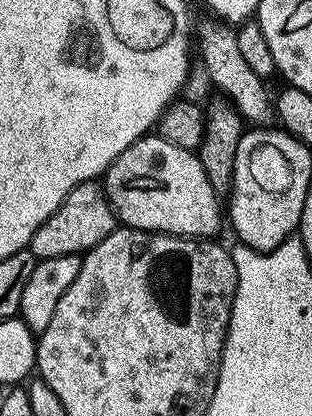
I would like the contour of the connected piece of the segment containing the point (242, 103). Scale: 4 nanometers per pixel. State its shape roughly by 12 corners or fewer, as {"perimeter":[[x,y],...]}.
{"perimeter":[[210,18],[197,52],[216,89],[251,126],[273,120],[264,77],[241,55],[236,29]]}

